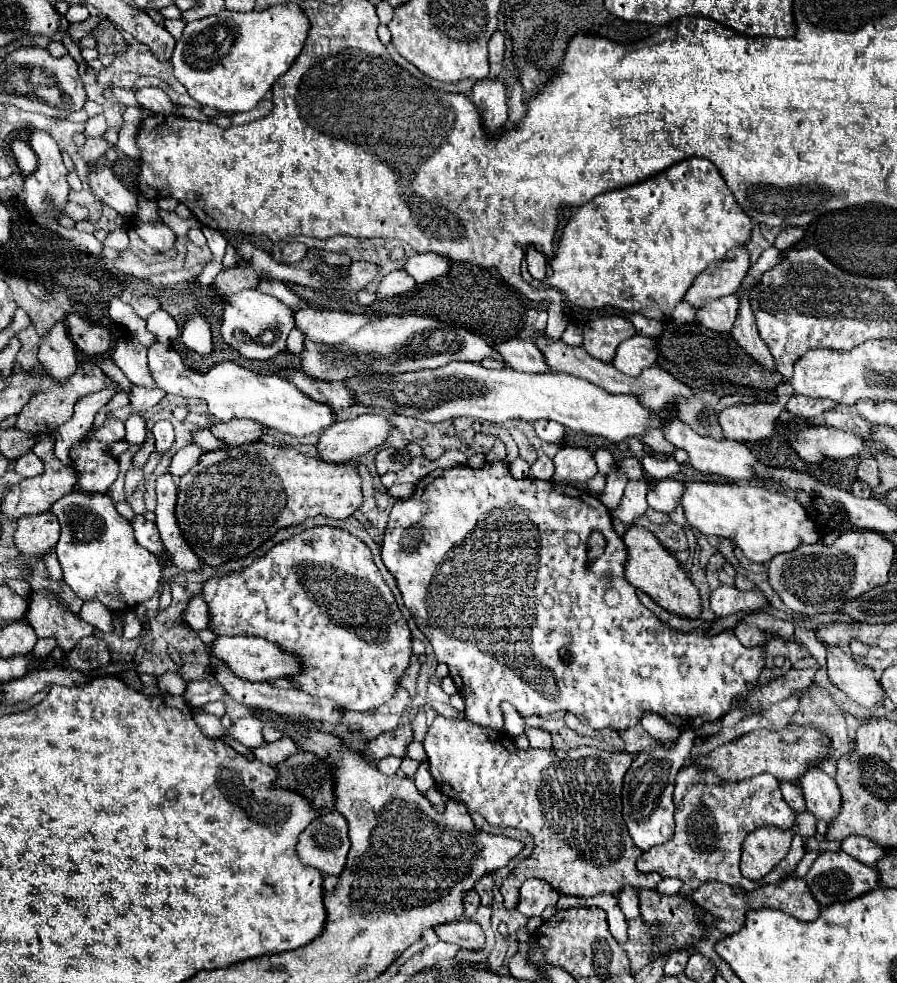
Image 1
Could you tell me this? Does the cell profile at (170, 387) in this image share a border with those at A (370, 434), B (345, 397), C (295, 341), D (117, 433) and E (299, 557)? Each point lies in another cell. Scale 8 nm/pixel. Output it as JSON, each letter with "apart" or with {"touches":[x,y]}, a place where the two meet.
{"A":{"touches":[327,428]},"B":{"touches":[310,396]},"C":"apart","D":"apart","E":"apart"}

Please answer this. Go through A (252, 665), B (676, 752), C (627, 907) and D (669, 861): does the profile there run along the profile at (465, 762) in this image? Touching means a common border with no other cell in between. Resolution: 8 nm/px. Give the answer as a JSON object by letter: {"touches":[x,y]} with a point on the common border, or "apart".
{"A":"apart","B":{"touches":[622,809]},"C":{"touches":[625,886]},"D":{"touches":[646,871]}}

